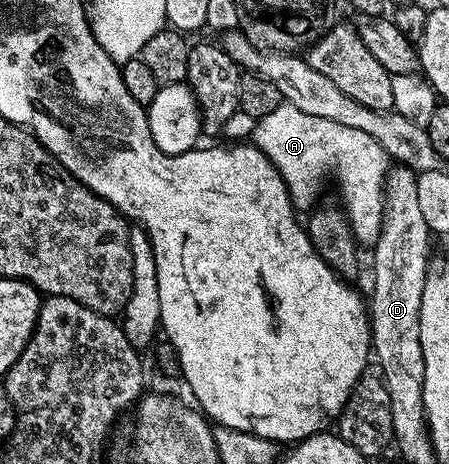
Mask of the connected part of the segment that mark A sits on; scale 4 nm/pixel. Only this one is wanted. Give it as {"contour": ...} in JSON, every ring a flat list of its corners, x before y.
{"contour":[[291,103,278,106,253,126,254,146,276,165,297,210,308,211,317,204,323,177,334,171,354,239,366,249,372,249,378,243,385,212,386,177,392,160,374,137,350,125,315,117]]}

